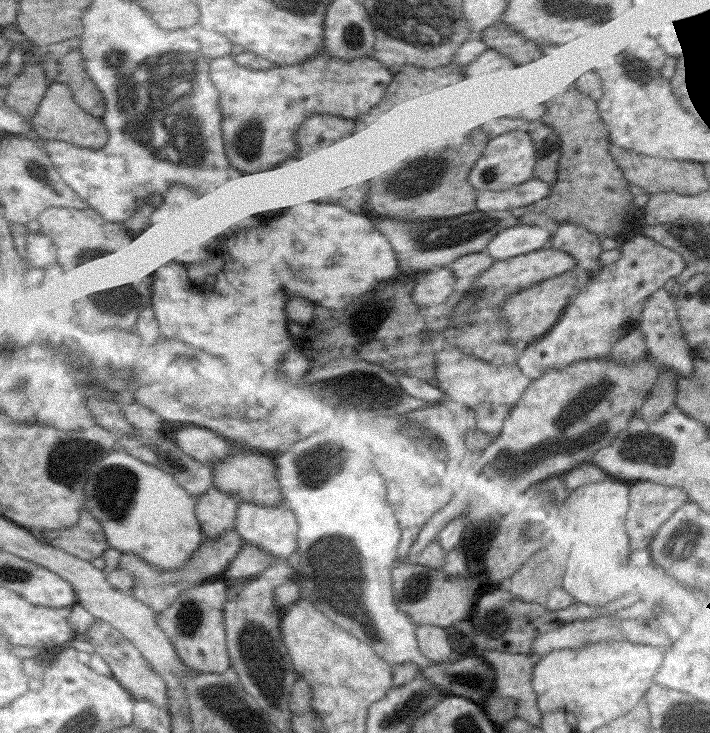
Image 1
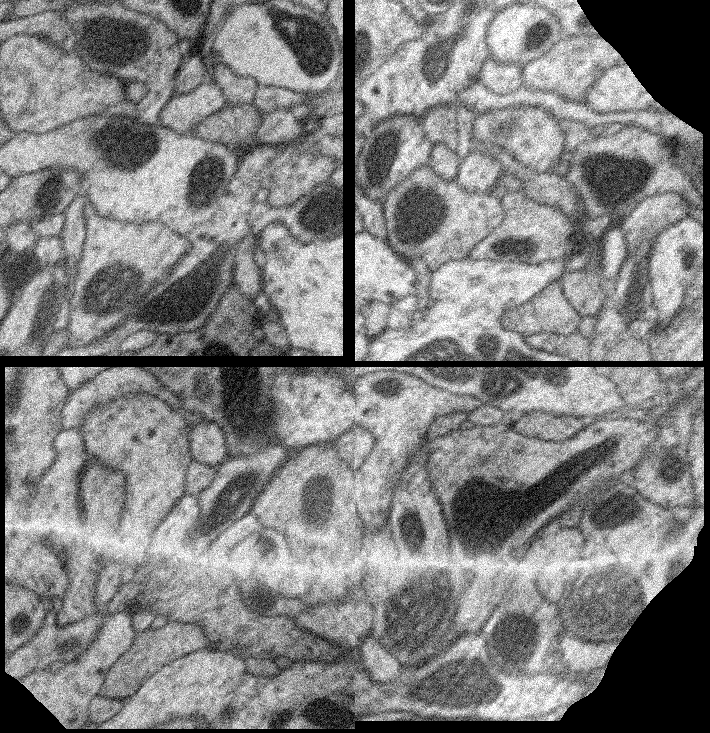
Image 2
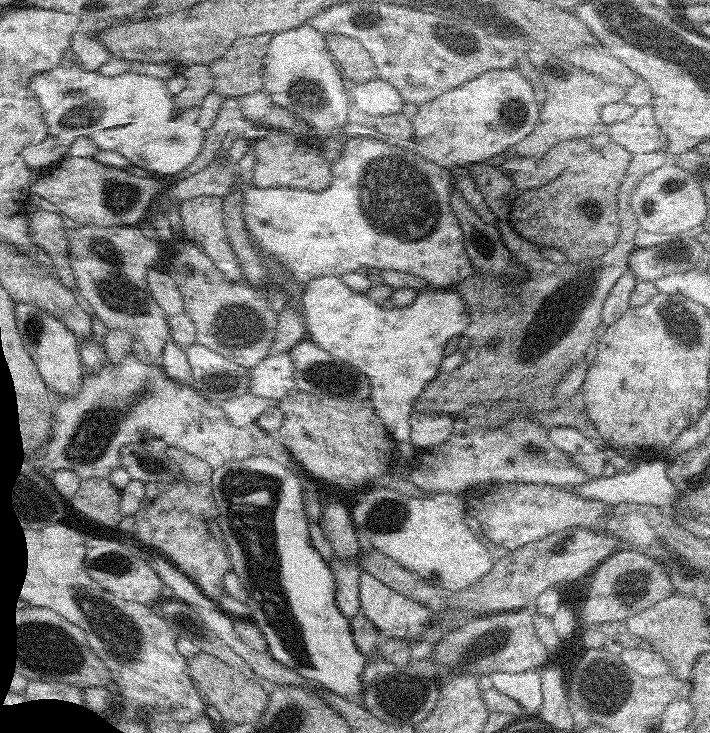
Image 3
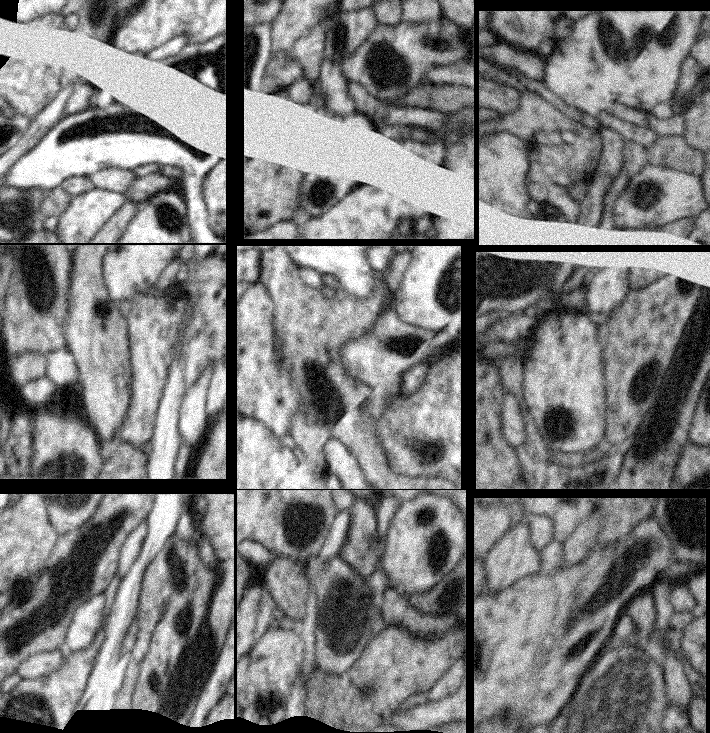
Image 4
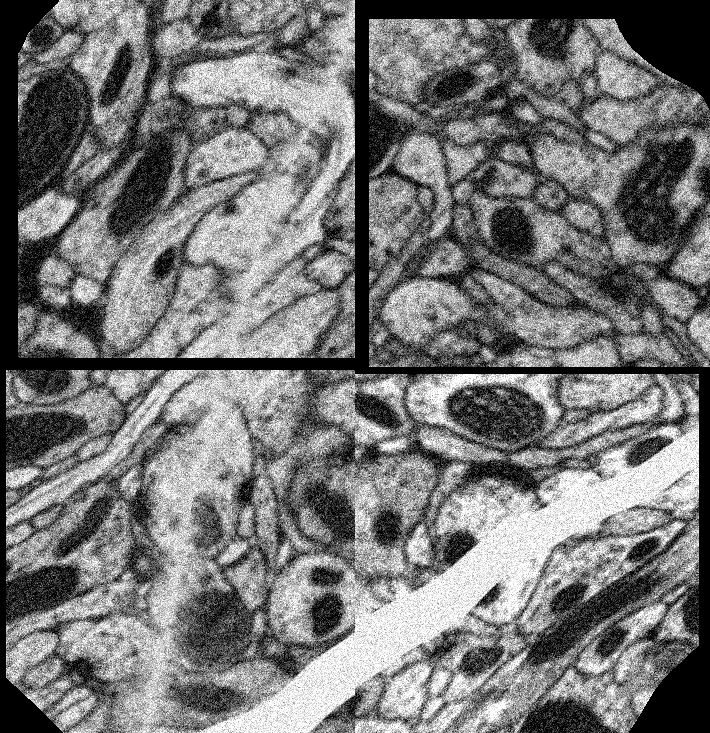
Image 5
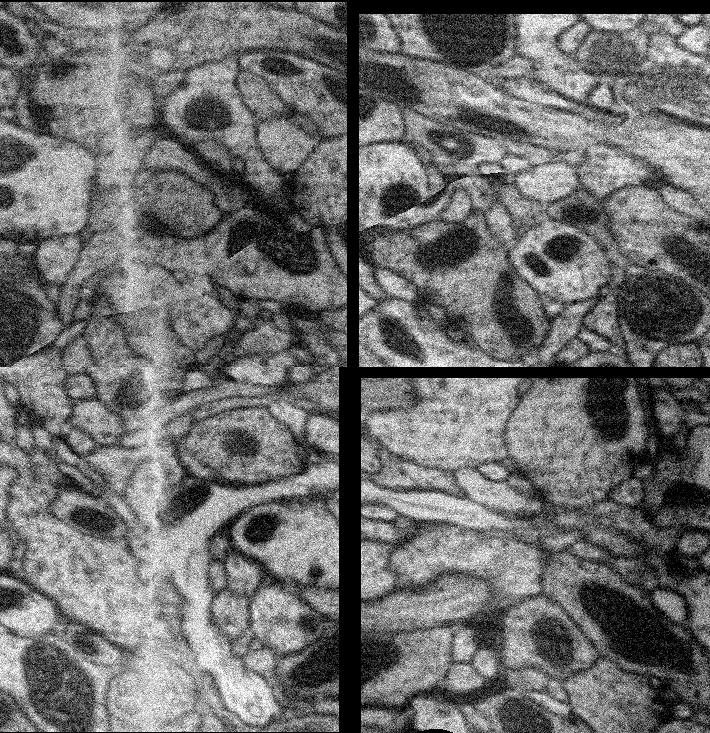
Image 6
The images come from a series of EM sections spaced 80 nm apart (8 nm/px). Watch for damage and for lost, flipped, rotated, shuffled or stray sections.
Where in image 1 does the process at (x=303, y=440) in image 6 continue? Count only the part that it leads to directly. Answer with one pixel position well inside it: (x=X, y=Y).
(x=328, y=257)

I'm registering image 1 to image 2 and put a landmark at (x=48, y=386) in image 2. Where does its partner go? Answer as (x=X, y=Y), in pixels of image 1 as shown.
(x=514, y=431)

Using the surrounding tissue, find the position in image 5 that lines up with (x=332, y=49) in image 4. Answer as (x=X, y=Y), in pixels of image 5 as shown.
(x=473, y=185)

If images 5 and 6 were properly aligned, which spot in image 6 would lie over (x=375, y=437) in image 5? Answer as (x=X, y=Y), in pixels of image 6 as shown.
(x=410, y=302)

